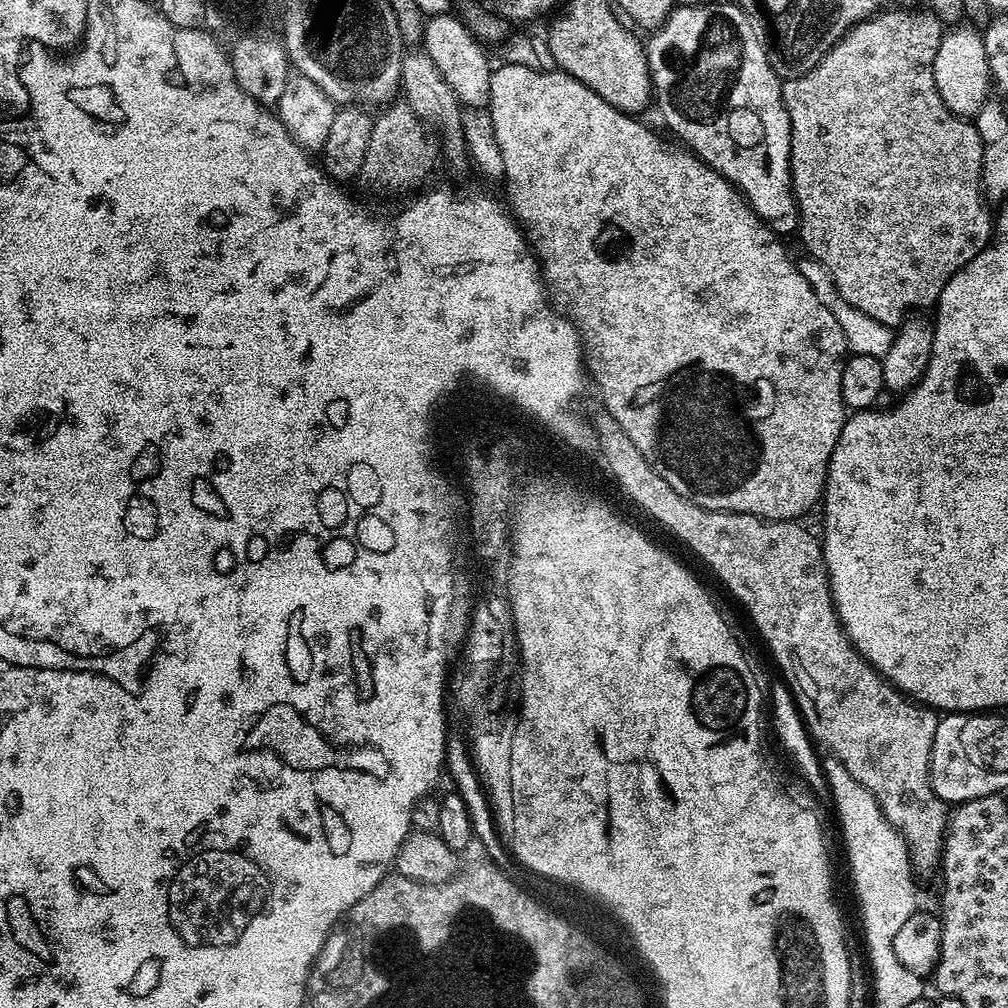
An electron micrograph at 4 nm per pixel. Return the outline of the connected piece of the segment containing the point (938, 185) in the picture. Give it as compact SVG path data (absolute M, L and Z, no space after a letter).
M893 6L854 25L806 75L783 81L782 84L784 105L792 127L792 193L796 195L796 209L800 211L798 237L804 243L804 252L831 271L842 298L850 306L890 329L904 323L909 315L908 308L931 309L946 282L950 282L958 270L965 268L994 235L994 216L988 213L989 205L980 186L982 138L978 138L978 130L971 119L956 116L947 108L934 82L934 58L945 31L945 25L933 12L911 12L908 8Z

